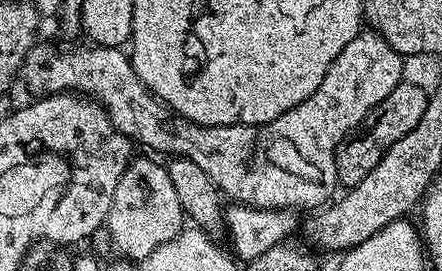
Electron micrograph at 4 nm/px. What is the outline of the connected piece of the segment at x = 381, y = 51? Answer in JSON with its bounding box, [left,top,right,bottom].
[20,29,404,211]

